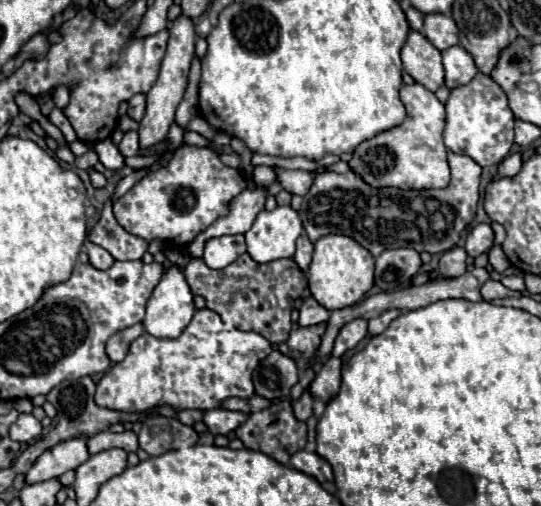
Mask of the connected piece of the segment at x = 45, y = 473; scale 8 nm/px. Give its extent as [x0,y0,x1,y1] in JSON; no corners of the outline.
[26,436,90,484]

